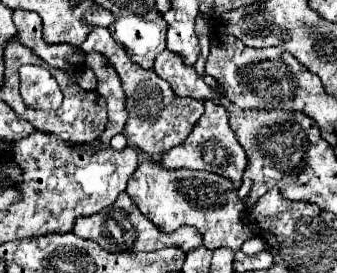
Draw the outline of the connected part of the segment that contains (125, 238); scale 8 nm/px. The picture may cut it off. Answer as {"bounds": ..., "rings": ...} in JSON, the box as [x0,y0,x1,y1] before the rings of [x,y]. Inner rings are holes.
{"bounds":[74,192,202,254],"rings":[[[124,192],[120,194],[120,198],[112,204],[106,206],[106,210],[100,210],[98,214],[92,216],[80,216],[76,218],[74,230],[76,236],[86,238],[86,240],[94,240],[100,248],[114,252],[114,254],[122,254],[122,252],[154,252],[160,248],[168,248],[168,246],[176,246],[182,248],[184,252],[196,248],[202,244],[202,238],[196,230],[192,230],[192,226],[182,226],[182,230],[176,230],[172,234],[164,234],[160,230],[156,230],[148,218],[144,218],[144,214],[140,214],[138,206],[132,202],[132,198]]]}

